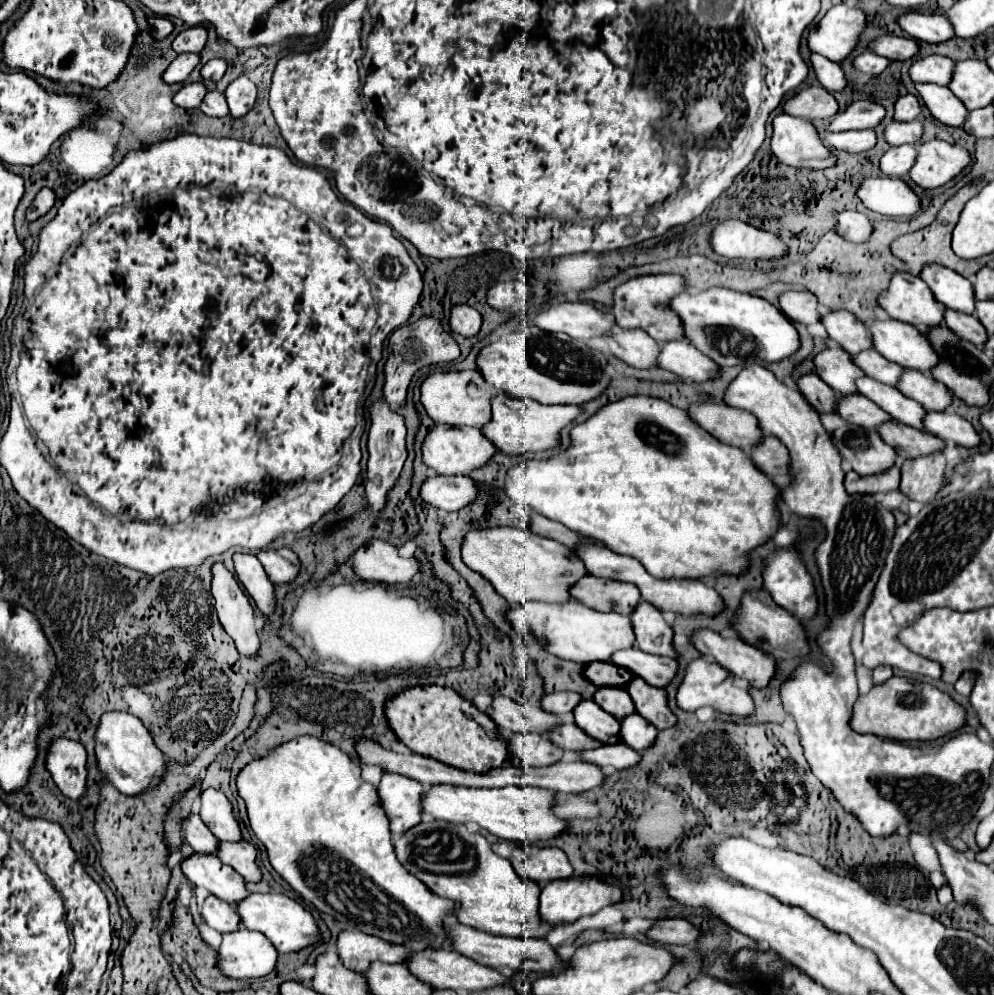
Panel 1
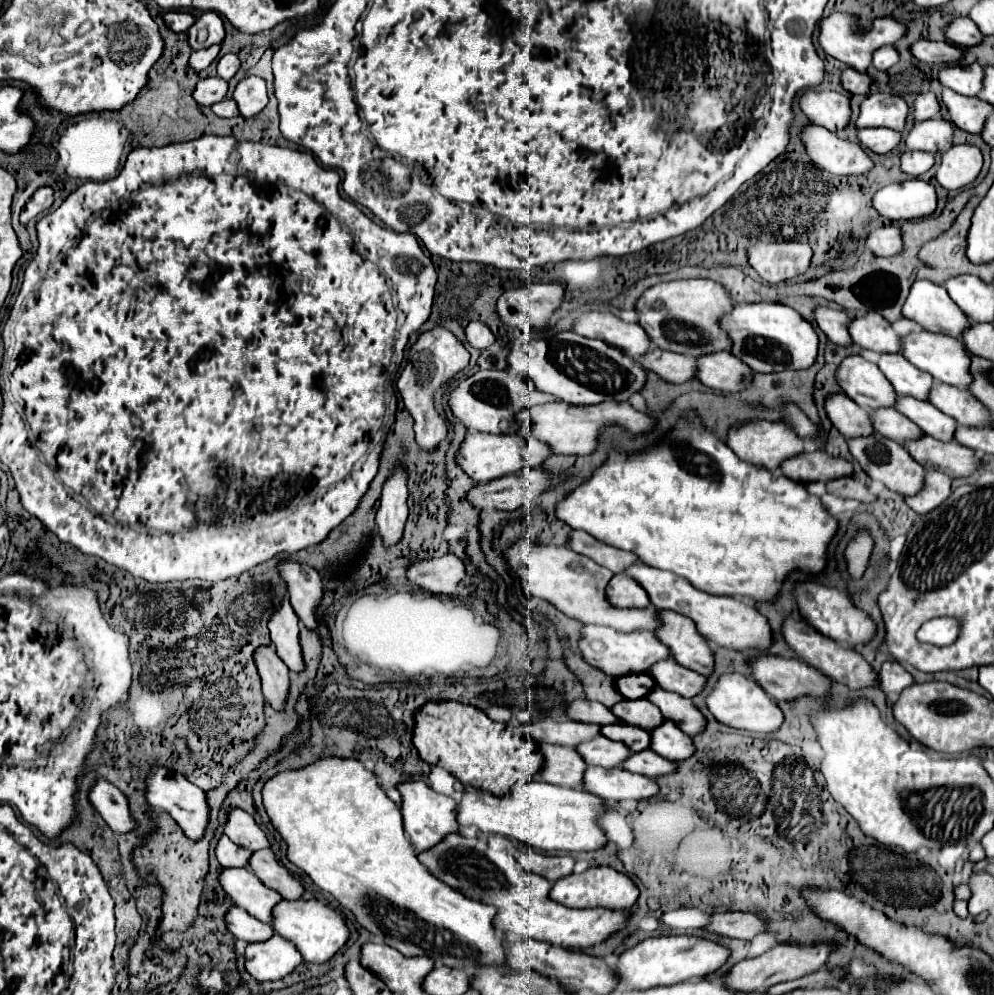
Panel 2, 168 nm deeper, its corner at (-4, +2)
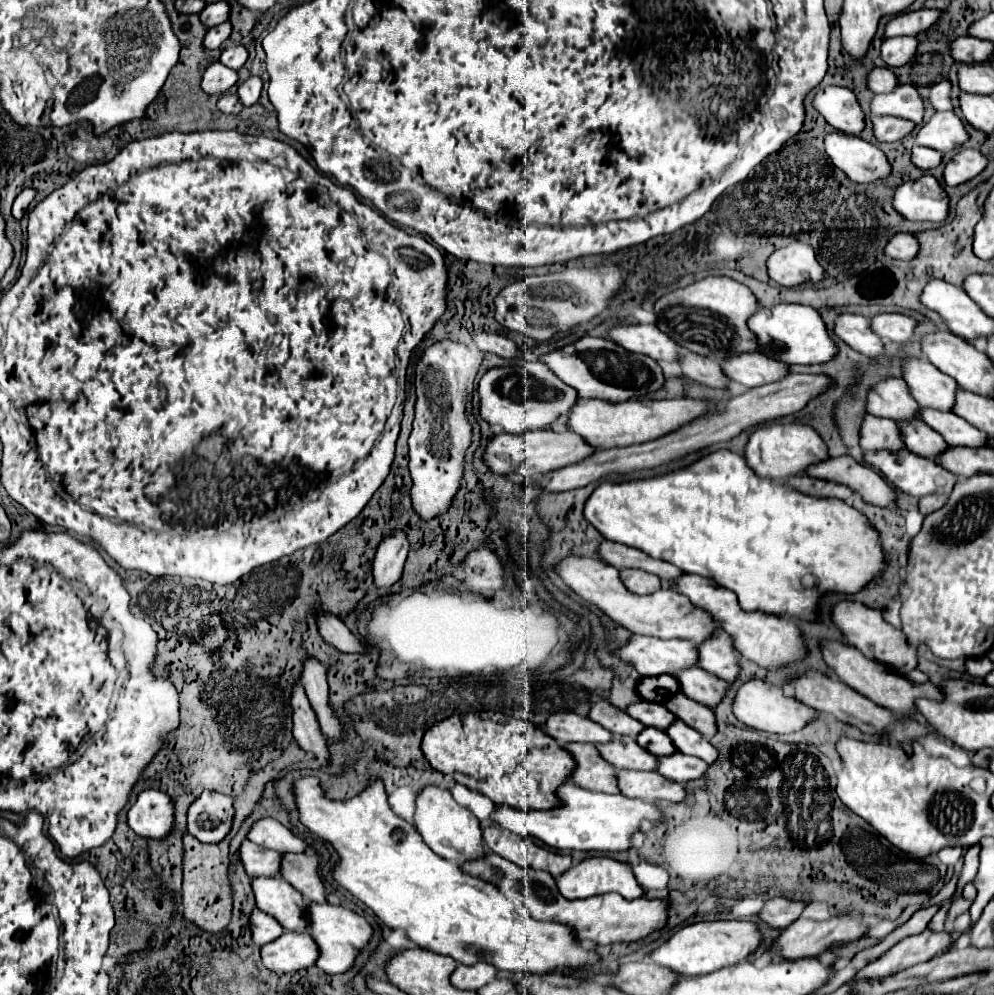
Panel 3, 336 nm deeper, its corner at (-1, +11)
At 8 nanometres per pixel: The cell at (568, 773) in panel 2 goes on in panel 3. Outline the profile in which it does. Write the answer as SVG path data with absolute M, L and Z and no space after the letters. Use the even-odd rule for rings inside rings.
M567 744L565 748L577 760L577 768L571 778L573 784L595 792L619 794L617 770L607 760L603 760L593 744Z

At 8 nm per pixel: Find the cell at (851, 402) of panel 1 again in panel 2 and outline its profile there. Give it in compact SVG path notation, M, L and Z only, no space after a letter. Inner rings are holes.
M880 407L872 411L872 427L876 433L894 439L894 441L906 441L920 437L922 431L916 427L908 417L898 413L894 407Z

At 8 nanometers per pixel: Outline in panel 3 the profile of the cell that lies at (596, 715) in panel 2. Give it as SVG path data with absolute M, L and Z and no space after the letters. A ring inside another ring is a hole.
M601 700L591 708L589 718L593 718L597 724L601 724L605 730L619 734L619 736L637 736L645 726L639 720L633 720L627 712L615 708L611 702Z

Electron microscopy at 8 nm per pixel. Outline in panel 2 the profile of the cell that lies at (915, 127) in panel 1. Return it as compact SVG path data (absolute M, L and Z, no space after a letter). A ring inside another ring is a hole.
M928 119L914 123L906 135L906 149L938 153L952 145L952 123L944 119Z

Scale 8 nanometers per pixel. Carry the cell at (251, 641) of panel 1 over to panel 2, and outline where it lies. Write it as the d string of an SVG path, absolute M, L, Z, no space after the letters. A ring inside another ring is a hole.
M260 645L254 651L254 663L262 681L262 693L270 705L276 709L282 709L282 703L286 699L288 691L288 667L280 661L276 655L276 649L272 645Z

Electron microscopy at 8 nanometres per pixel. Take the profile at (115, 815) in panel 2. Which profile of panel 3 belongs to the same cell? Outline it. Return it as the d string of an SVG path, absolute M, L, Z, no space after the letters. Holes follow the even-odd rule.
M145 790L139 794L139 800L129 808L127 822L139 836L163 840L173 832L175 802L165 792Z

